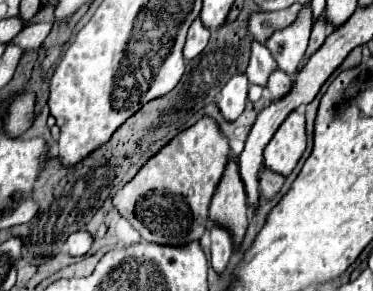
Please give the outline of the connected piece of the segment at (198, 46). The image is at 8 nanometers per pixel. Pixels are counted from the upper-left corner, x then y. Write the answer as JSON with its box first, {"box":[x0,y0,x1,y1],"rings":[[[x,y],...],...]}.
{"box":[183,18,209,60],"rings":[[[195,18],[195,24],[191,24],[189,34],[187,34],[187,42],[185,42],[185,50],[183,50],[185,58],[187,60],[195,58],[207,46],[207,40],[209,40],[207,26],[203,26],[201,18]]]}

